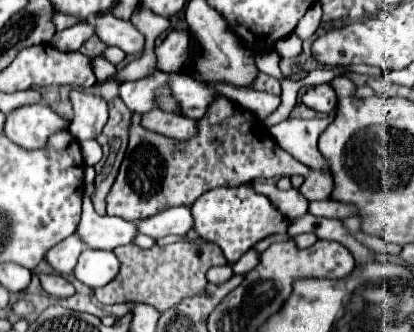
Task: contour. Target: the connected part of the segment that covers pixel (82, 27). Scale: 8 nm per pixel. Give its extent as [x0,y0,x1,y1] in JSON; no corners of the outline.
[51,20,95,50]

